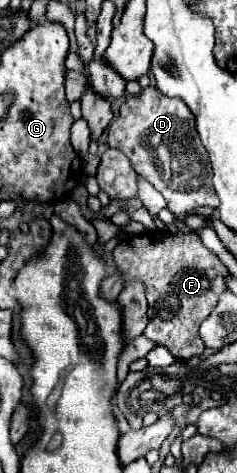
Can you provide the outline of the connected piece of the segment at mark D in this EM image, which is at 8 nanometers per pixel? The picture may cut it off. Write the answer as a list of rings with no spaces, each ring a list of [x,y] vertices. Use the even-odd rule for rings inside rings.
[[[149,85],[139,95],[127,95],[119,109],[119,117],[109,125],[109,147],[125,153],[133,169],[147,177],[149,183],[165,197],[167,209],[177,221],[197,209],[219,207],[219,199],[211,187],[211,165],[207,151],[197,135],[195,117],[179,97],[165,97],[157,87]]]

